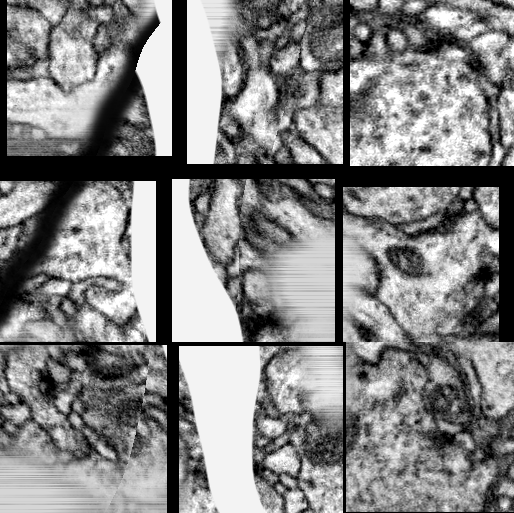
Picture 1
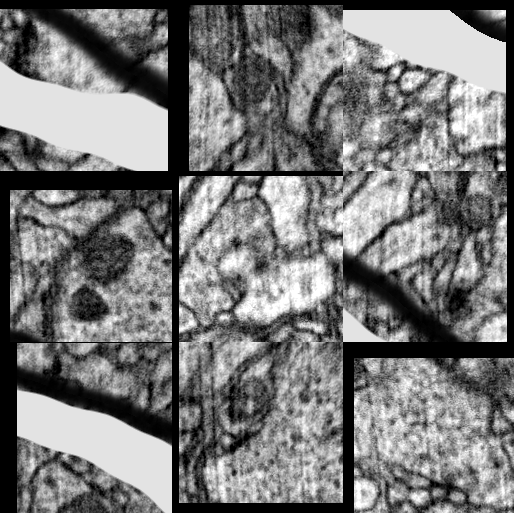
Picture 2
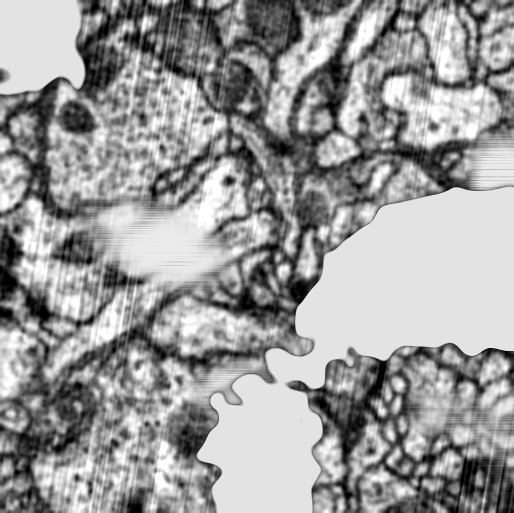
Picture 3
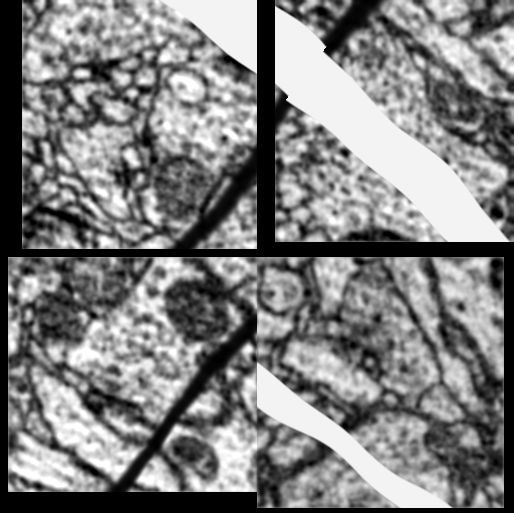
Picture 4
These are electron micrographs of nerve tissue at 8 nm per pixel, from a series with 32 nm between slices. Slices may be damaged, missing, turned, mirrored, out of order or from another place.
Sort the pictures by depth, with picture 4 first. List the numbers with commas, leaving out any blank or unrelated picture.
4, 2, 3, 1

